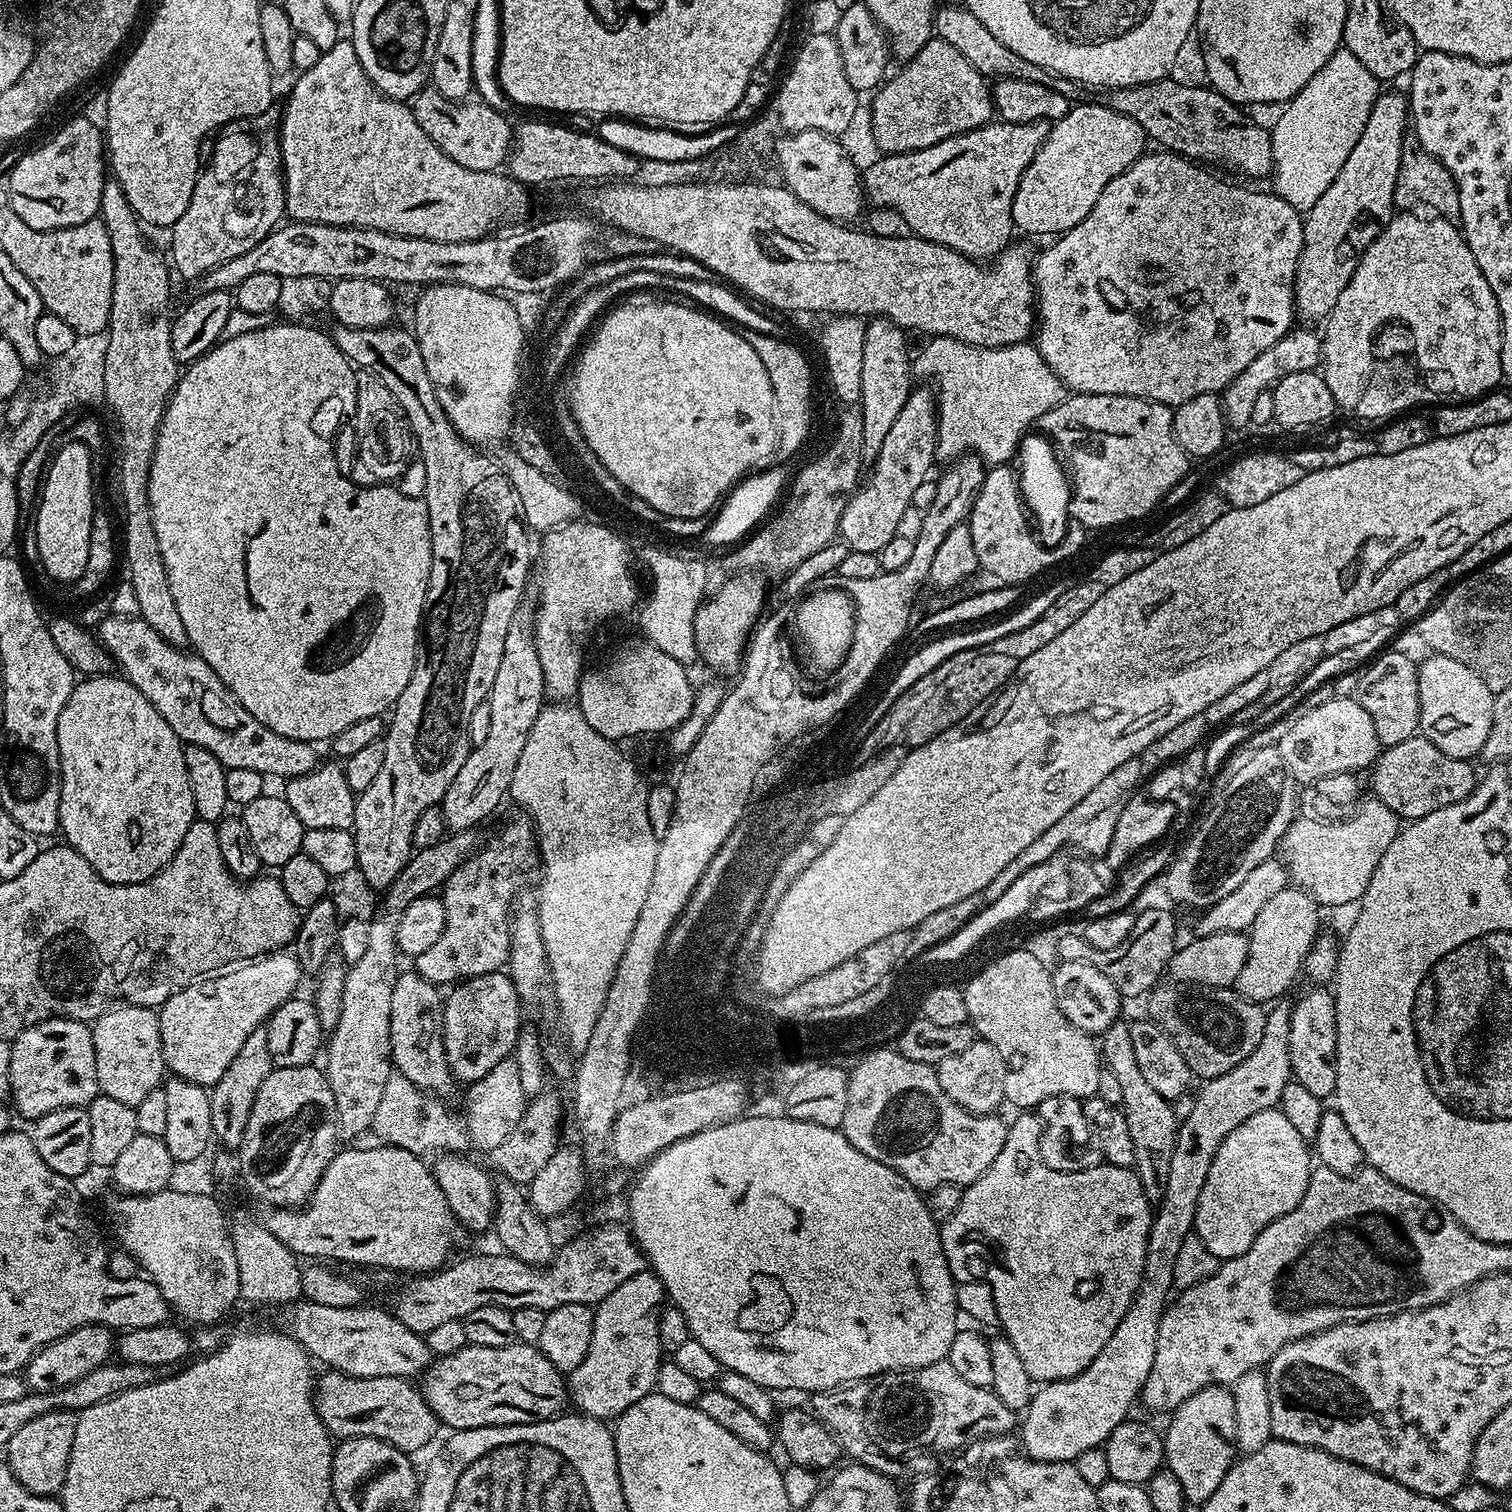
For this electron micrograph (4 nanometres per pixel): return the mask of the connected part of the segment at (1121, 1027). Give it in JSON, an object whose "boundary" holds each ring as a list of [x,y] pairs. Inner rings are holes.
{"boundary":[[[1123,1019],[1115,1020],[1102,1037],[1102,1060],[1107,1071],[1113,1072],[1122,1086],[1122,1111],[1126,1126],[1130,1126],[1130,1138],[1134,1141],[1134,1171],[1142,1182],[1142,1190],[1150,1202],[1159,1202],[1164,1197],[1166,1178],[1170,1178],[1170,1158],[1174,1154],[1178,1113],[1142,1074],[1138,1057],[1134,1055],[1134,1042],[1130,1039],[1128,1024]]]}

